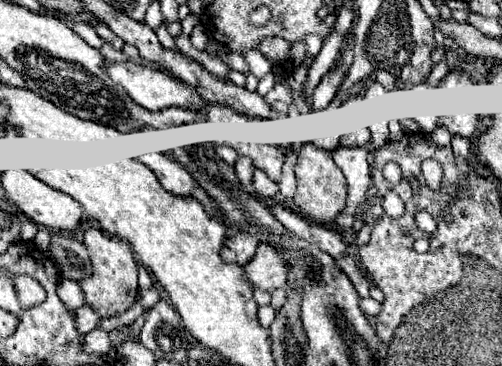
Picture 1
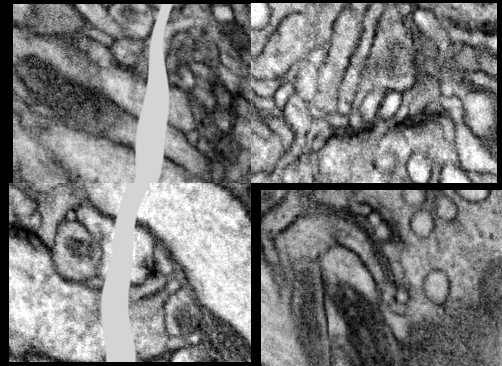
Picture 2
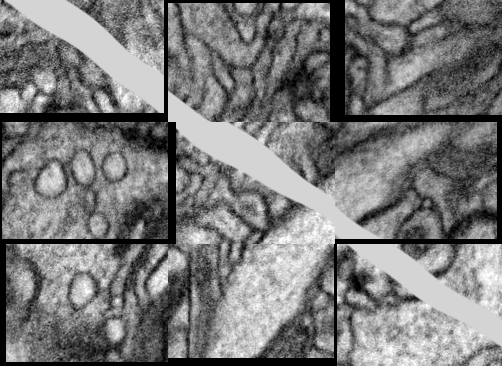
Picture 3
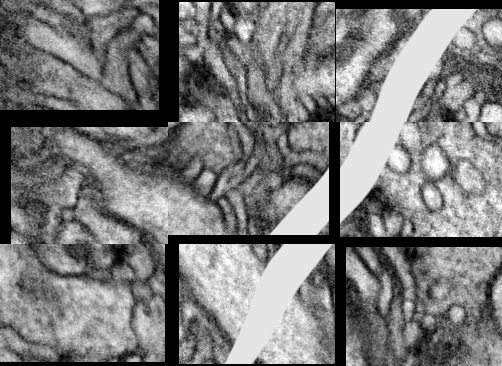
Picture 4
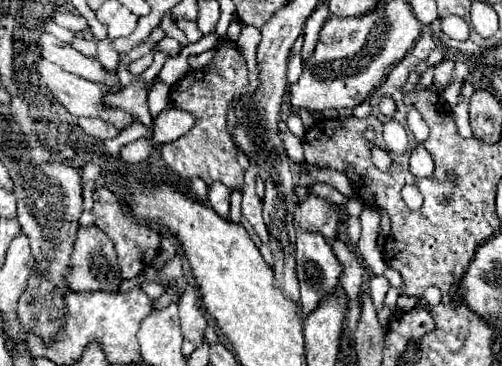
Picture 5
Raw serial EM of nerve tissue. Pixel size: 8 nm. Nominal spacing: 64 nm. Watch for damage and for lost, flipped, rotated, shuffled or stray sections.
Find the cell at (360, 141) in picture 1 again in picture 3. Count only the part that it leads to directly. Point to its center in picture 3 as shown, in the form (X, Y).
(150, 57)

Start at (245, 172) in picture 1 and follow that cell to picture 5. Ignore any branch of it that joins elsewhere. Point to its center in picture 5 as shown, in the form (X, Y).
(219, 195)

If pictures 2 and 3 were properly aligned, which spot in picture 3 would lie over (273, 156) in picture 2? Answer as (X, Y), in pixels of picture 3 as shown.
(231, 173)

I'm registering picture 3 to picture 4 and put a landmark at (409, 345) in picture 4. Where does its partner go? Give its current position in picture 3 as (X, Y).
(116, 341)

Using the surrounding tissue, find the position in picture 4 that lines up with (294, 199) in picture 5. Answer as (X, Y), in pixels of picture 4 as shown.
(277, 180)

